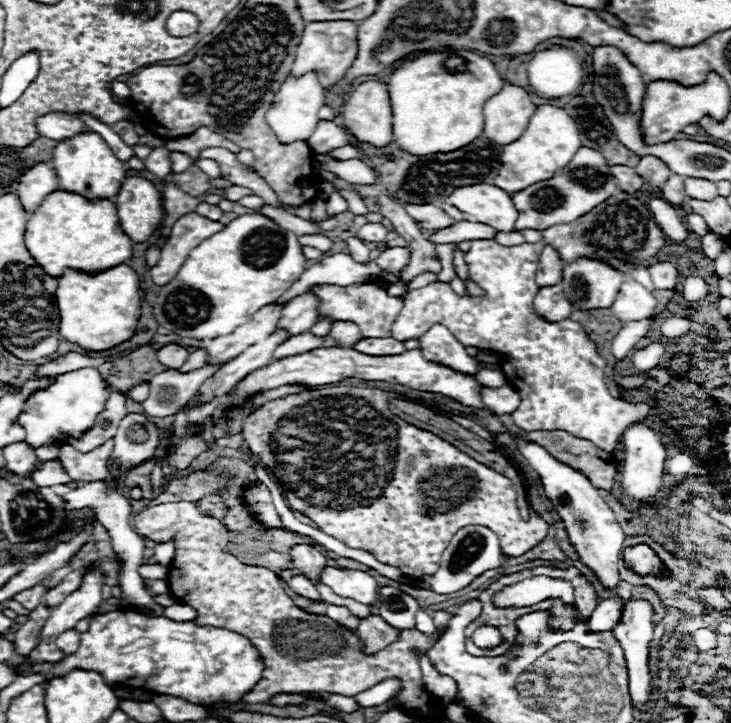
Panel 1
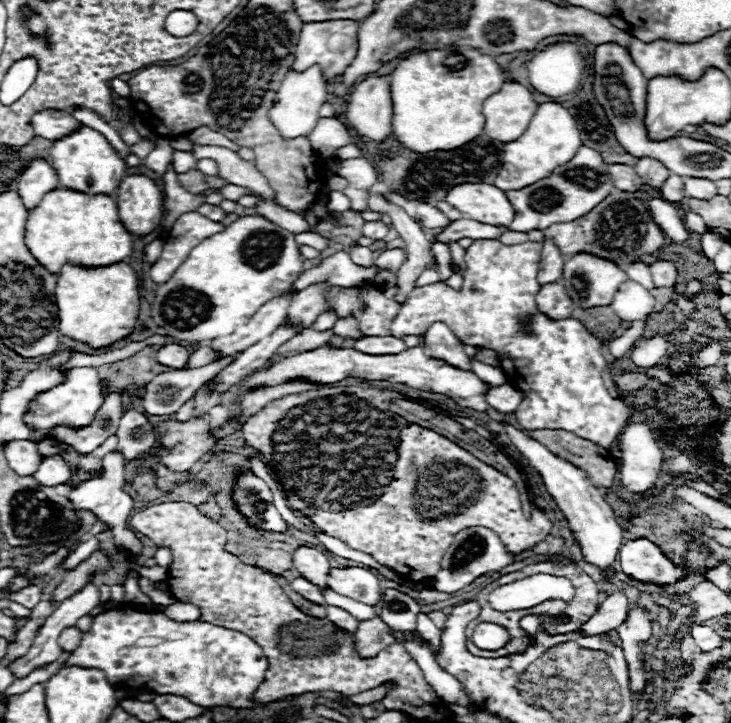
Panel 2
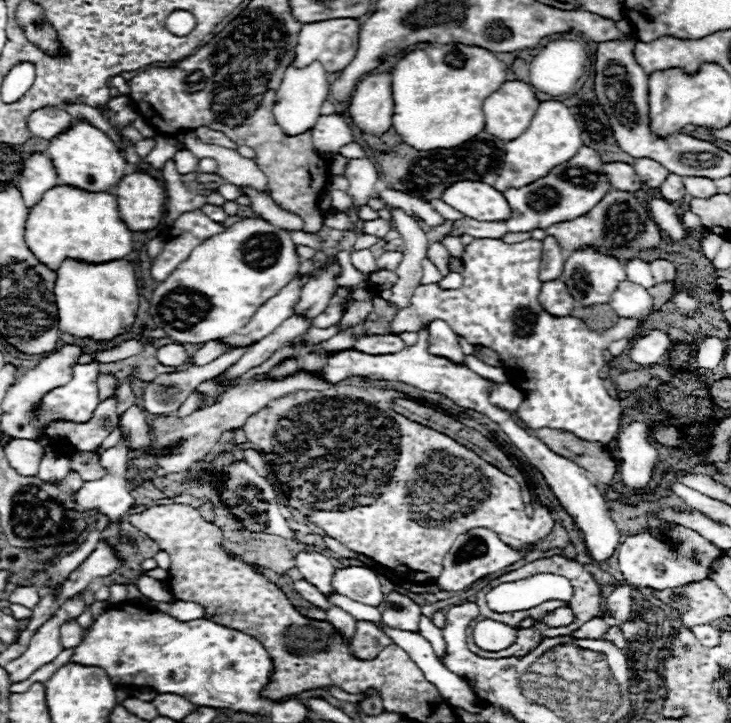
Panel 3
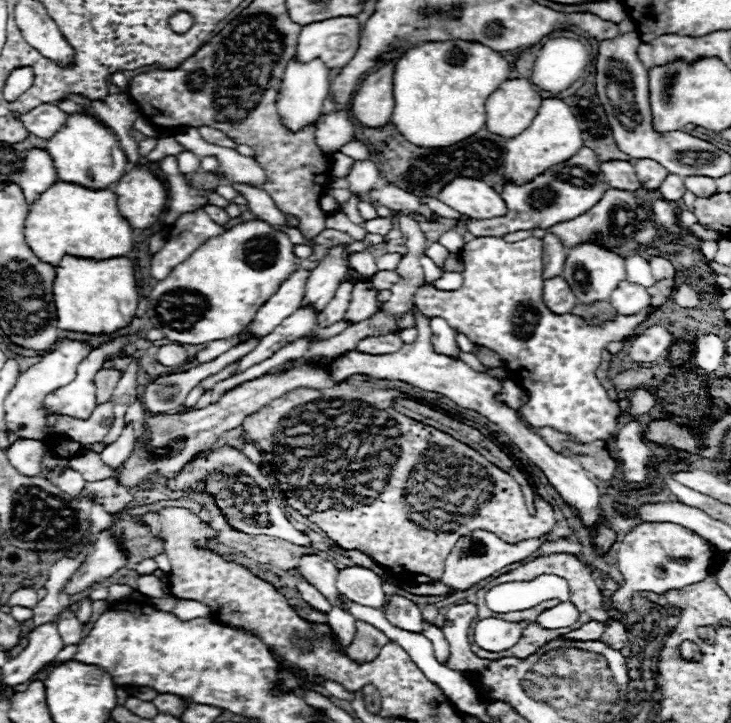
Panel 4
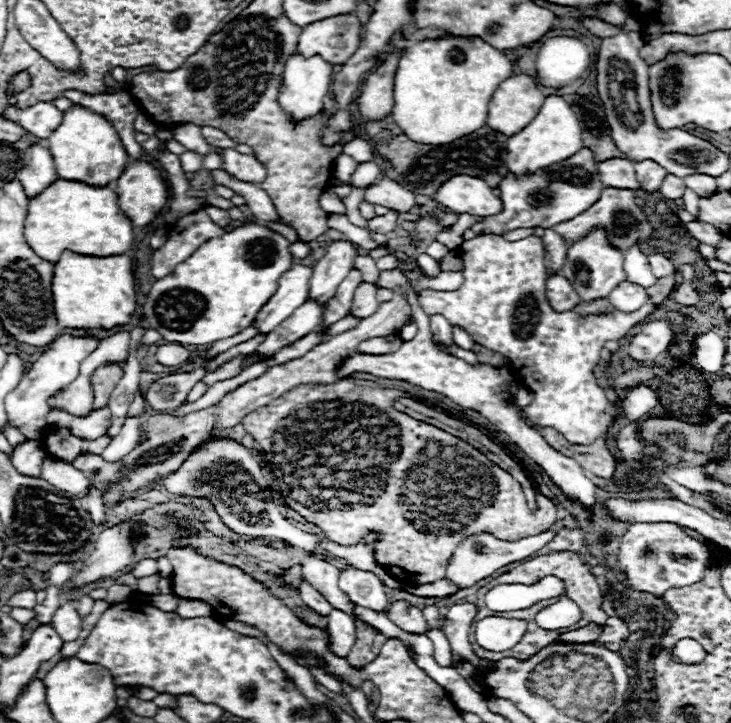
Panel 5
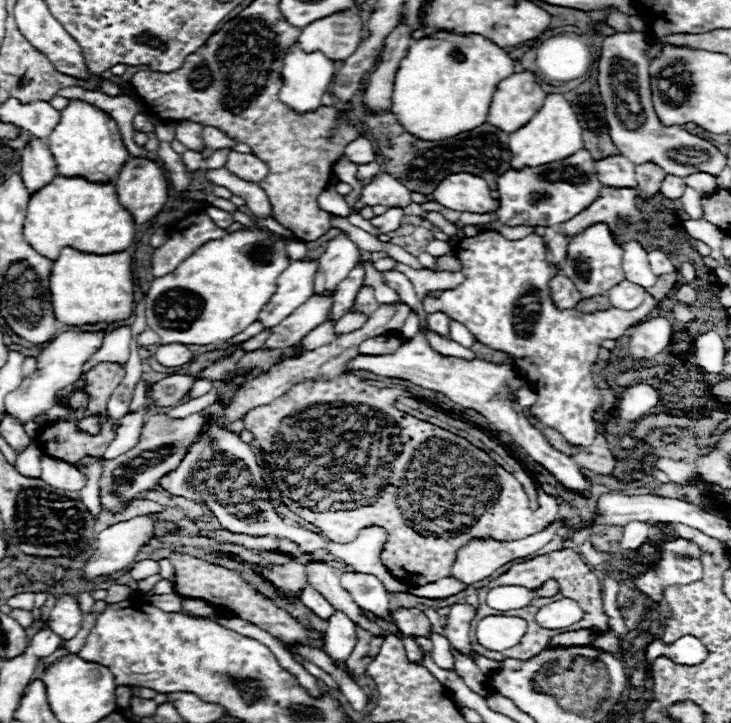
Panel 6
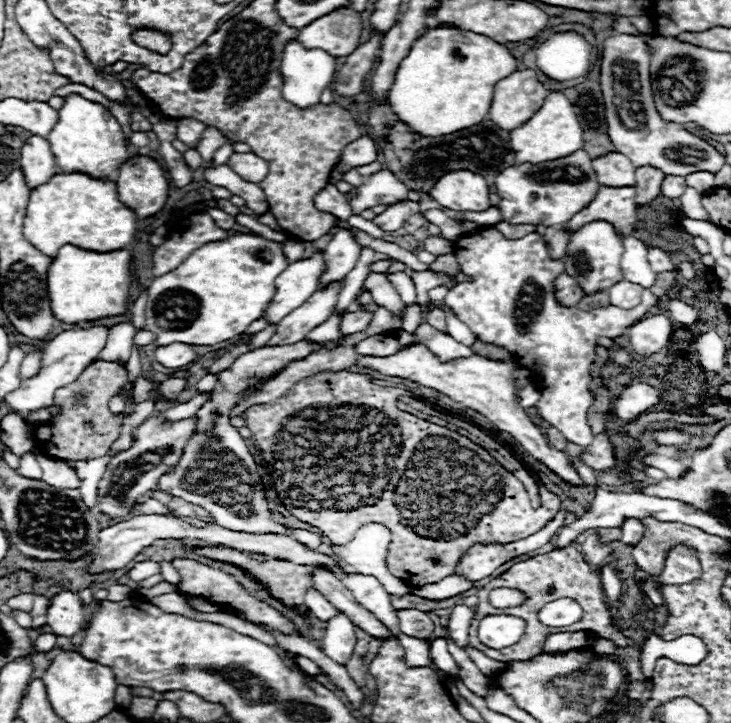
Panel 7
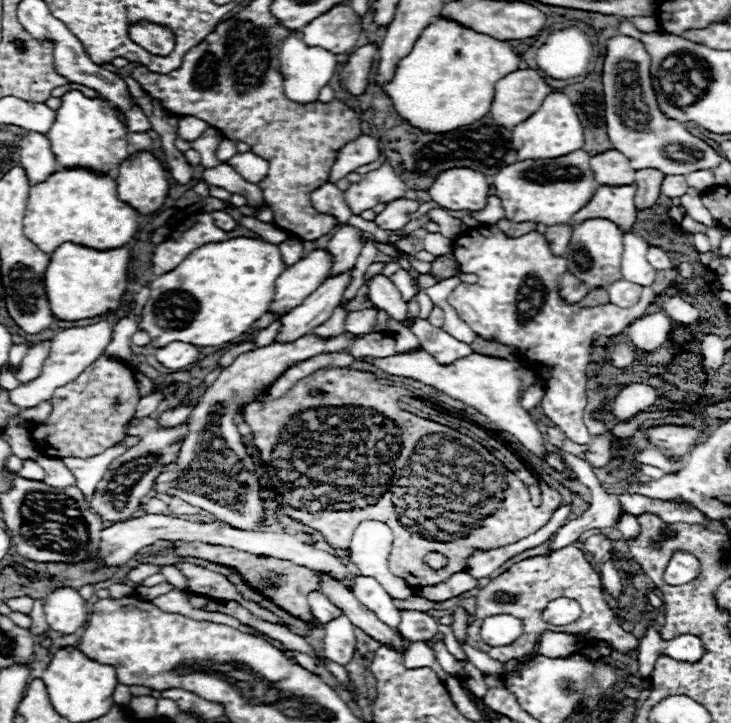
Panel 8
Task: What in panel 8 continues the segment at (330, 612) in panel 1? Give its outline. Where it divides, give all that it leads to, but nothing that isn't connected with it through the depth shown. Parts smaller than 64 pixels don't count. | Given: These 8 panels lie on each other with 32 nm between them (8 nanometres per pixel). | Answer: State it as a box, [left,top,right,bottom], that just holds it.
[324,614,354,666]

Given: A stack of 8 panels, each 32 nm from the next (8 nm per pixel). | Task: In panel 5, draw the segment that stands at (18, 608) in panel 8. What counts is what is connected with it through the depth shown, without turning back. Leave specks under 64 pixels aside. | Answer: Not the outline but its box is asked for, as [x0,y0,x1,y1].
[8,590,36,608]

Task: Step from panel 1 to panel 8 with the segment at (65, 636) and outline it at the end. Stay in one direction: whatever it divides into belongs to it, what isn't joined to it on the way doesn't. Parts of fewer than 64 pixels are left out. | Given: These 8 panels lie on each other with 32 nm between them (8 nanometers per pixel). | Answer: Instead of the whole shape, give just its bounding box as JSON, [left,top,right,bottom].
[44,588,88,634]

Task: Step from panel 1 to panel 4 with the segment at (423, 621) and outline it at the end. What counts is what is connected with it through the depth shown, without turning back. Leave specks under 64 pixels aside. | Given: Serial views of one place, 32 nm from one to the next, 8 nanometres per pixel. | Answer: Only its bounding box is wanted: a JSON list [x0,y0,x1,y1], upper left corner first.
[422,620,448,662]

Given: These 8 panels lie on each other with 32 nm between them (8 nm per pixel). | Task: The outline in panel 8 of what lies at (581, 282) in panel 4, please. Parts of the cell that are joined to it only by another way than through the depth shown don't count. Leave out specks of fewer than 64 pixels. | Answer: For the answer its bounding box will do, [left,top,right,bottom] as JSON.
[566,218,624,290]

